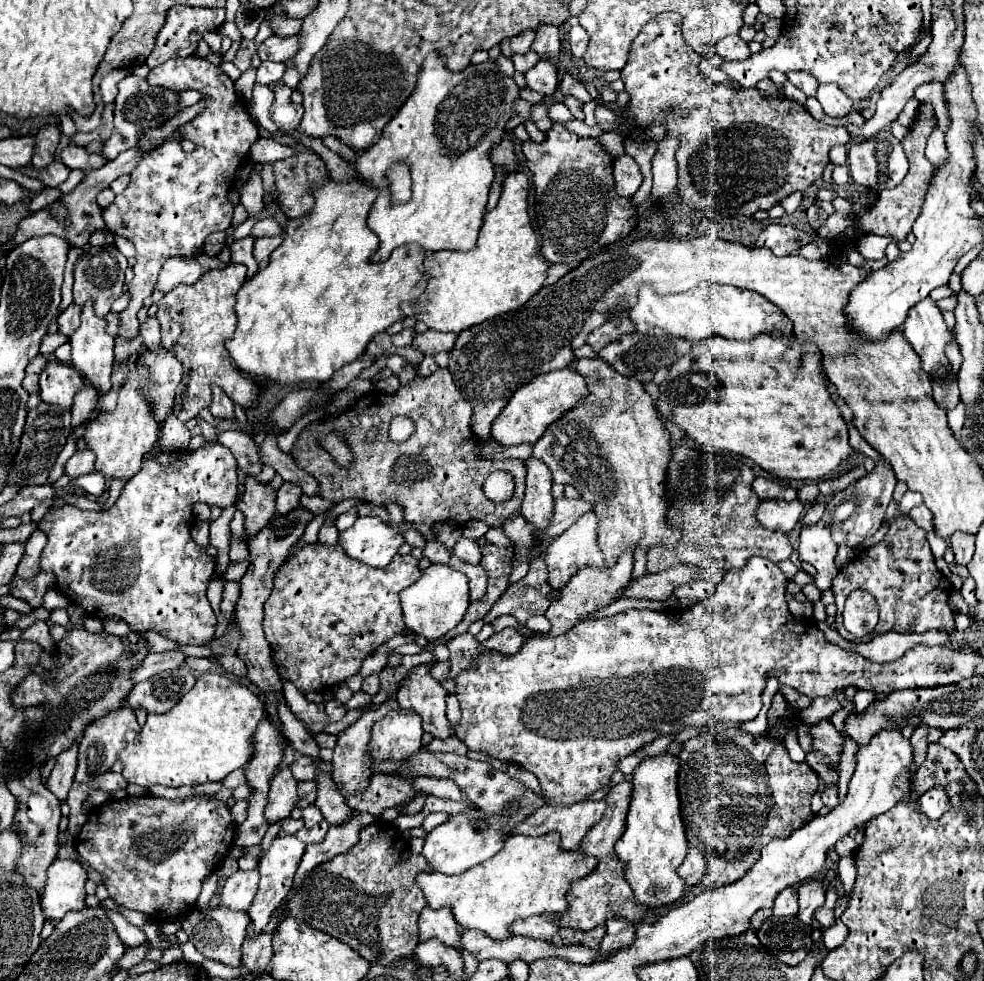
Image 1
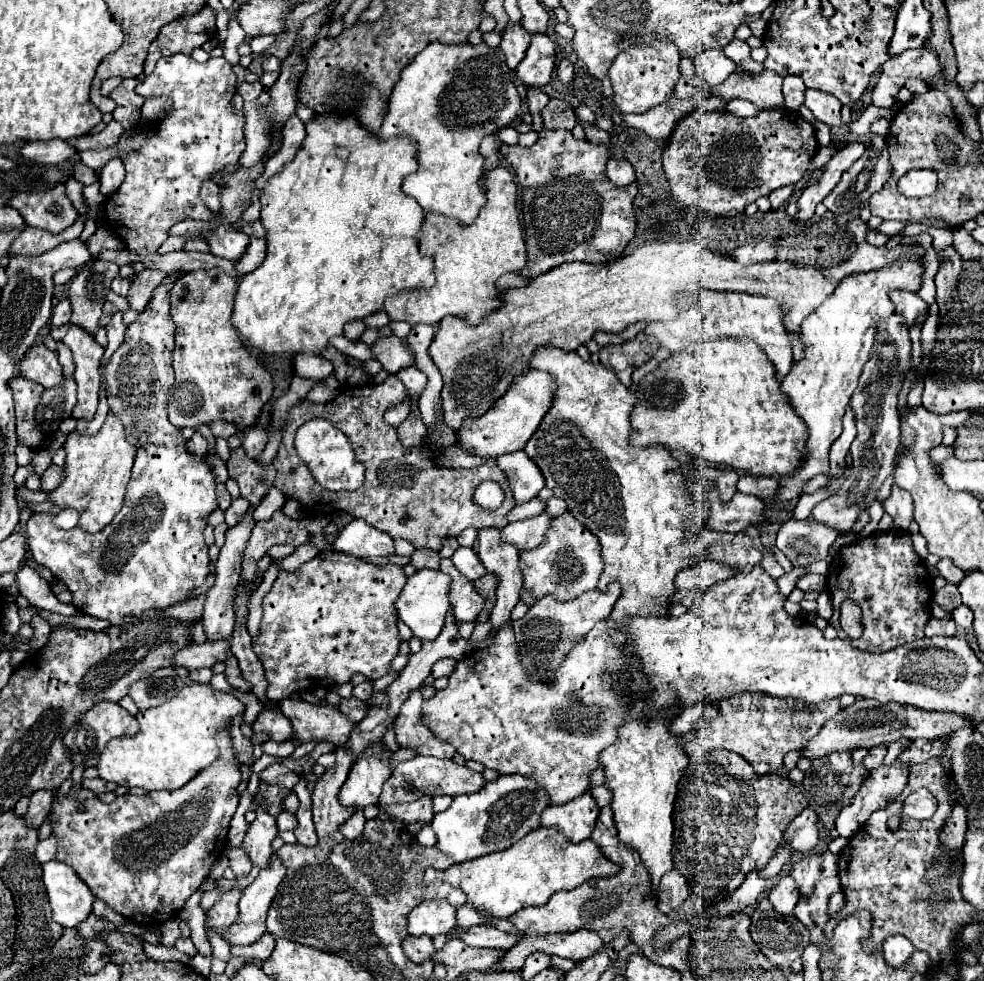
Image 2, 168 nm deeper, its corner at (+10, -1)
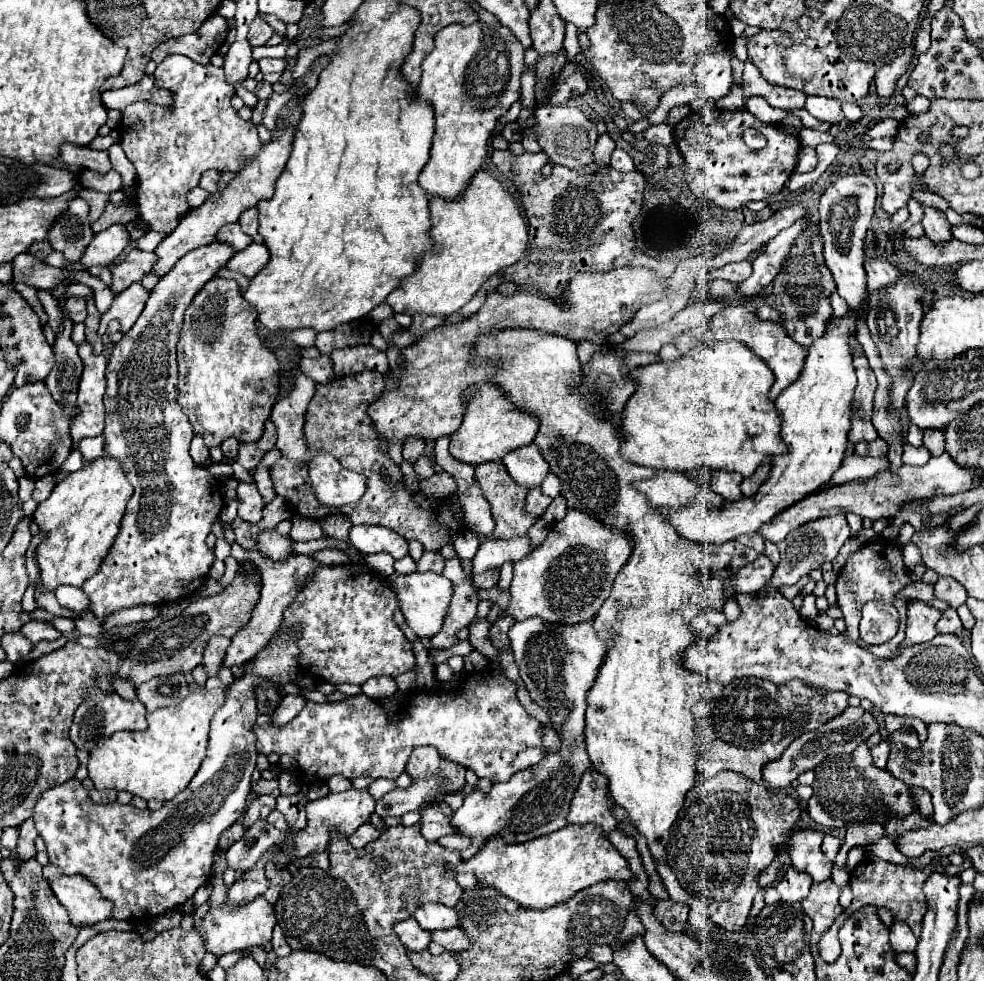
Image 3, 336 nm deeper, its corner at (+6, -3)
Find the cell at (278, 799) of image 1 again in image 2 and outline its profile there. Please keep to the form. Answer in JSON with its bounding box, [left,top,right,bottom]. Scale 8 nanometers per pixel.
[240,804,278,868]

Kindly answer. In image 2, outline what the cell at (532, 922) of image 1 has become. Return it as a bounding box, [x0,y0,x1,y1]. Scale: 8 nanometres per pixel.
[460,924,518,950]

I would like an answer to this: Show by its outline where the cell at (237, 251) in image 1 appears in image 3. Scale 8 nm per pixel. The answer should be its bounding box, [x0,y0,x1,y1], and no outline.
[216,222,252,250]

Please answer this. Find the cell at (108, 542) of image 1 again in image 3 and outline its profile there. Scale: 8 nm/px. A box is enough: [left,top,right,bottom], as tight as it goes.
[82,242,236,620]

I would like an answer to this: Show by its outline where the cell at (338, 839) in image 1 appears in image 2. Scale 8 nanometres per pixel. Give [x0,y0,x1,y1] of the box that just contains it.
[338,810,366,840]

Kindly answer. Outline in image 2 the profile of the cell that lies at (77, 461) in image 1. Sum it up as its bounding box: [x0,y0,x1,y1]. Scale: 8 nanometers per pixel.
[42,464,64,492]

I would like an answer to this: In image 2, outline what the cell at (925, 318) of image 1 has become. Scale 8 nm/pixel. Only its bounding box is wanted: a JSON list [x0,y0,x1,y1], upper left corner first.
[890,292,930,326]

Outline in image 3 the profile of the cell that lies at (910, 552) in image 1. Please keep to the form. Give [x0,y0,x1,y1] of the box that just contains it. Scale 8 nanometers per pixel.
[836,540,912,658]

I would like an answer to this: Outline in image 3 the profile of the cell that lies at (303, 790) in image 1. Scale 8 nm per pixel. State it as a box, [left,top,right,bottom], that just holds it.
[242,796,276,828]

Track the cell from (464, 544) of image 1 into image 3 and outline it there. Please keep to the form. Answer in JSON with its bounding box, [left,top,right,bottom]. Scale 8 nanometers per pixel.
[472,568,500,588]

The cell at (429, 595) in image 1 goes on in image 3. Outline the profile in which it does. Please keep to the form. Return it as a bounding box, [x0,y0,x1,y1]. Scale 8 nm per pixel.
[388,572,452,638]

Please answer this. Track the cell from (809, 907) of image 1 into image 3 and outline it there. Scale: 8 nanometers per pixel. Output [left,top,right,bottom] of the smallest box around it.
[786,828,832,882]

